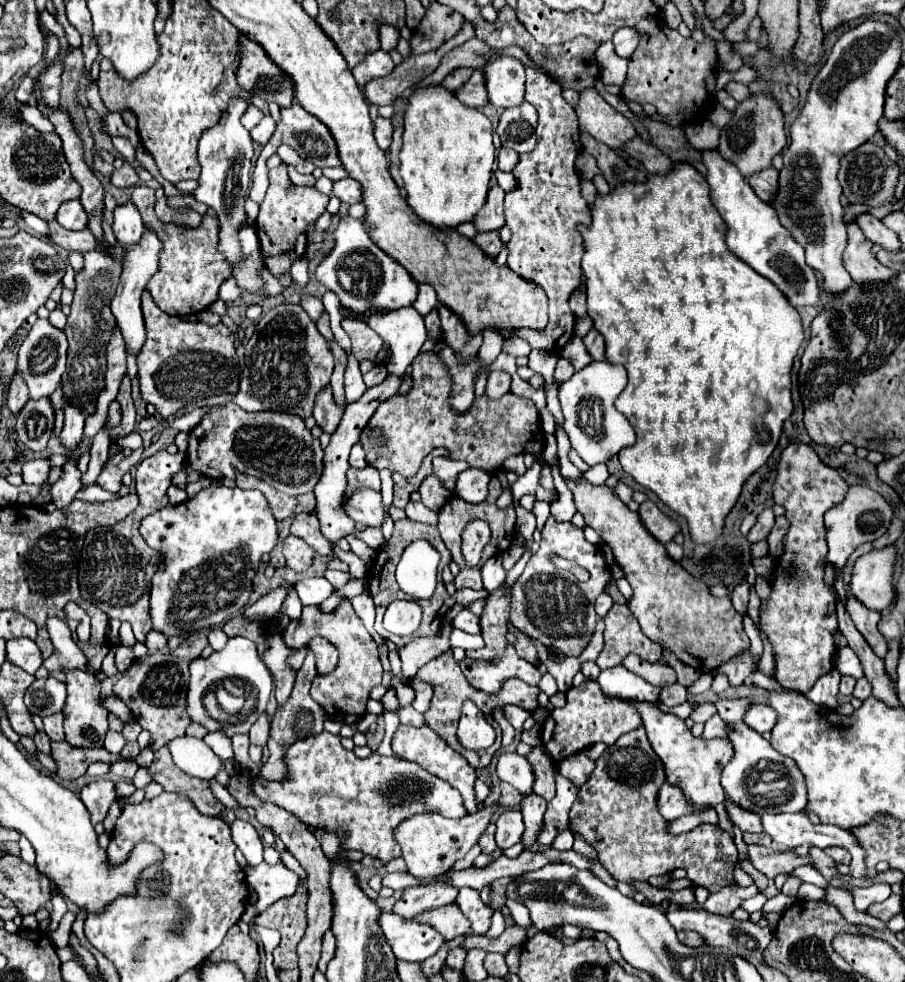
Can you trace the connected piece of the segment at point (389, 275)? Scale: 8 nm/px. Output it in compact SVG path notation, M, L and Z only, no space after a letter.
M341 217L335 229L335 249L319 263L317 279L341 299L341 305L365 313L369 309L399 309L409 307L417 297L417 283L407 275L397 261L389 259L367 235L361 219Z

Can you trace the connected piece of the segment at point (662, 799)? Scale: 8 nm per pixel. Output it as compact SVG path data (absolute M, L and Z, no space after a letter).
M661 785L659 787L657 811L661 813L661 817L665 821L673 821L679 815L691 813L691 809L687 809L687 801L683 801L683 797L679 797L679 789L675 789L671 785Z

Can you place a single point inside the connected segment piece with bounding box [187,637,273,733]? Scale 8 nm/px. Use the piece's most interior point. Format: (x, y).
(238, 658)

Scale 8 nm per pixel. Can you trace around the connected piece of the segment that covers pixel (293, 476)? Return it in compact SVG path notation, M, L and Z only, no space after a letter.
M235 403L211 407L201 421L189 431L185 479L191 471L209 479L235 479L237 473L253 475L267 481L277 491L301 495L313 491L323 471L321 443L311 437L301 417L289 413L261 411L247 413Z

